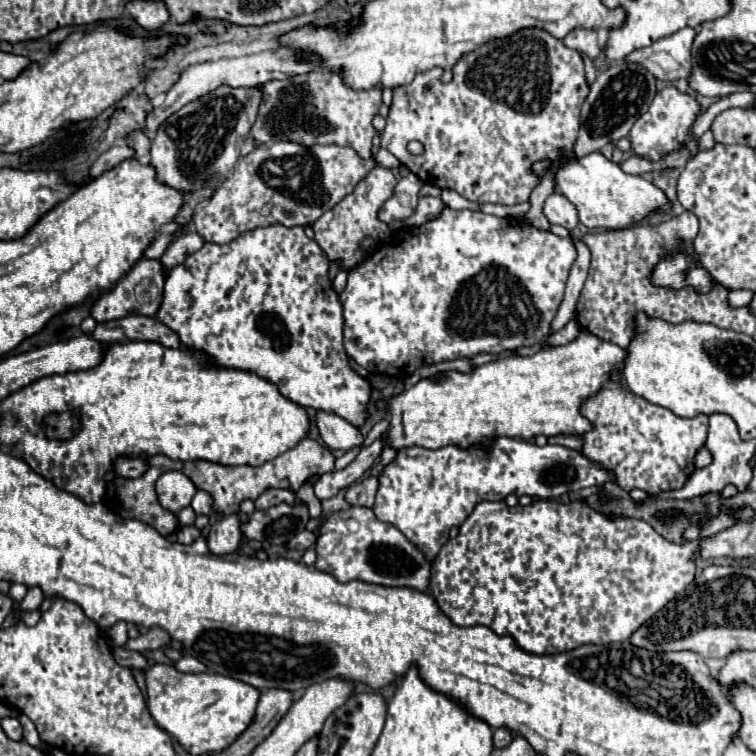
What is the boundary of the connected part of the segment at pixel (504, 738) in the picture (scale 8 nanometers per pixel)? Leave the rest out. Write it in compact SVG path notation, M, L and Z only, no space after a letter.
M496 728L494 730L494 746L504 748L504 746L508 746L508 742L512 742L512 732L508 728Z

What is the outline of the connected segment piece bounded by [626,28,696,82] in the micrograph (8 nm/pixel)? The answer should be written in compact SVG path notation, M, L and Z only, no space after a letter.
M682 28L666 38L656 40L654 44L634 50L626 56L626 62L634 62L652 72L658 80L674 82L688 78L692 74L690 48L696 38L694 28Z

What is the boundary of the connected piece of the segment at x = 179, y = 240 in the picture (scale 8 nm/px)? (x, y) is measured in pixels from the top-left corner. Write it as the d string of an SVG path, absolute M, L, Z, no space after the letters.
M186 230L182 232L180 236L176 236L170 246L166 248L164 256L160 258L160 264L162 264L162 272L168 274L174 266L178 266L180 262L184 262L184 258L188 258L188 254L200 250L200 246L204 244L204 240L194 232L194 230Z

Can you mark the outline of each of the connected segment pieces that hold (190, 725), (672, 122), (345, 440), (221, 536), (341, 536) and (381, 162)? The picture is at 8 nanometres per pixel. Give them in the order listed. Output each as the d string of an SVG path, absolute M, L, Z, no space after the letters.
M154 664L146 670L146 688L148 688L148 710L156 724L170 732L190 754L210 754L226 750L254 720L256 716L256 704L260 698L260 690L222 676L222 674L184 674L178 672L172 664Z
M666 86L662 88L646 114L642 114L636 124L630 130L630 142L632 142L632 152L638 156L644 156L646 160L660 160L662 156L670 154L670 152L678 152L692 136L690 136L690 128L696 120L696 116L700 114L700 104L686 92L680 92L674 86Z
M318 412L316 414L316 426L318 426L320 434L322 434L324 444L328 448L332 448L332 450L348 452L348 450L364 444L364 436L360 434L360 430L354 428L344 418L336 416L336 414Z
M238 514L224 516L218 520L208 534L208 548L212 554L232 554L238 550L242 542L242 530L240 530L240 518Z
M356 506L330 516L320 528L316 554L316 568L328 572L338 582L362 580L386 588L414 588L420 592L428 590L430 584L432 564L426 560L422 550L418 550L398 528L380 522L370 508Z
M380 150L378 154L374 154L374 160L376 160L376 164L378 166L382 166L382 168L390 168L390 170L396 170L398 172L398 168L400 168L400 162L398 162L398 158L396 156L392 156L388 150Z

